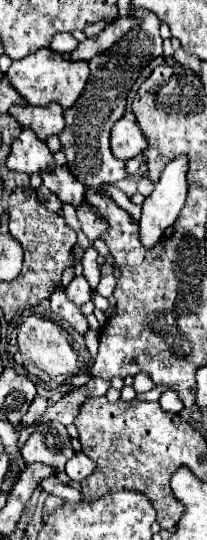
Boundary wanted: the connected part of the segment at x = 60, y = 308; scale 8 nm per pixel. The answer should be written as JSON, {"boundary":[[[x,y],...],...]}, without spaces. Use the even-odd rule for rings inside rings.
{"boundary":[[[62,284],[54,286],[52,294],[50,294],[50,308],[56,316],[60,316],[62,320],[70,322],[80,334],[84,334],[88,330],[88,322],[80,310],[80,306],[76,306],[74,302],[68,300],[66,296],[66,288]]]}

